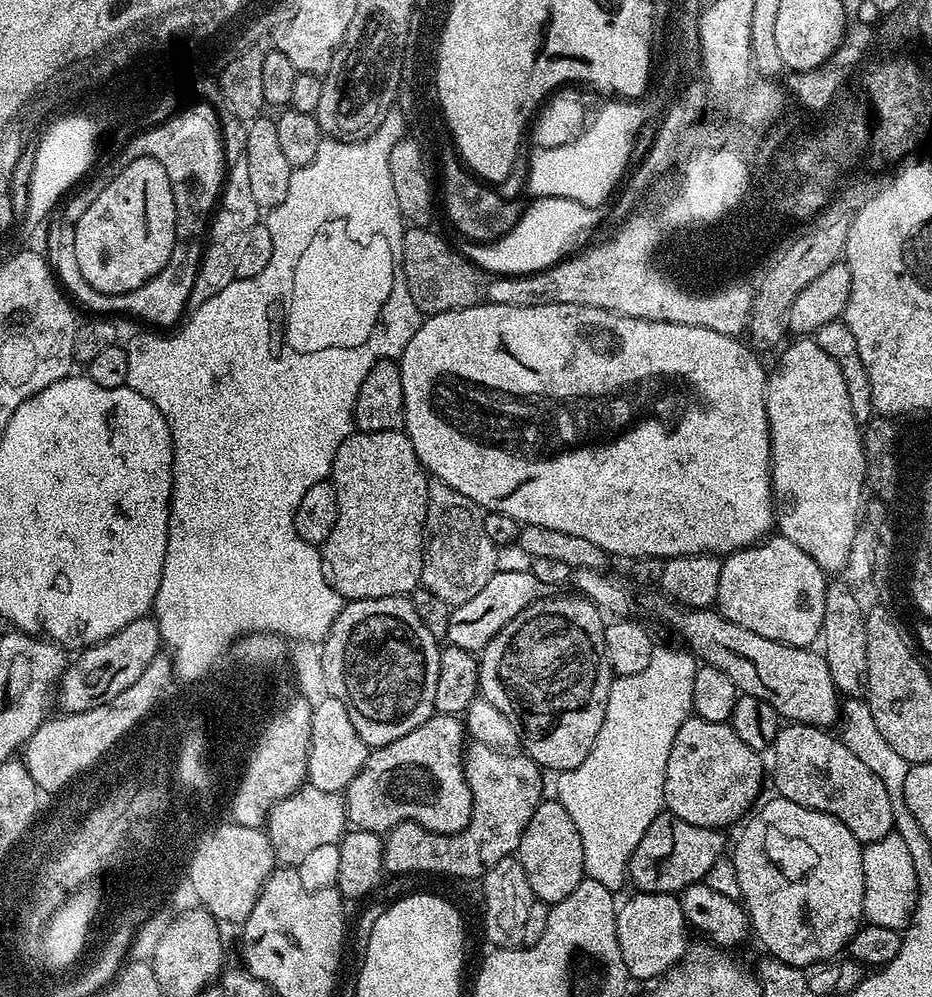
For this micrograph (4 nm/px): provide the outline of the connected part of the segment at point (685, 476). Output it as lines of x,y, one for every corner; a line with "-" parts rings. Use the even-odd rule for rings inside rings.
481,302
470,306
468,309
452,309
446,313
434,313
421,323
420,328
406,342
406,350
399,356
400,373
402,374
402,394
404,395
404,427
403,431
408,433
410,442
420,459
420,465
425,473
431,474
446,486
458,490
458,494
466,494
485,512
497,512
509,515
510,518
519,521
521,525
533,524
534,526
546,526
549,530
562,530
562,534
578,534
578,538
587,538
602,546
602,550
616,556
628,556
627,558
639,558
642,556
693,556
694,554
731,554
751,548
753,544
760,543
773,531
774,528
774,501
772,499
772,443
768,433
768,411
766,410
765,395
768,390
766,379
766,368
760,365
760,360
755,356
747,343
739,344
741,341
735,336
718,334
718,330
706,330
702,326
682,326
674,322
654,322
653,320
635,320
629,316
621,320
612,320
612,312
601,308
590,306
574,306
573,304
547,304
546,306
498,306
-
588,316
604,316
608,320
608,328
616,324
616,336
620,336
620,348
616,348
616,356
600,356
600,352
588,352
584,344
576,344
576,336
580,336
580,320
588,320

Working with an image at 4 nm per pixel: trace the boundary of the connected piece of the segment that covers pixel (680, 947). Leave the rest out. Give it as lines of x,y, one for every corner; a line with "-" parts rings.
636,892
628,901
621,903
616,910
616,933
618,934
618,947
622,950
622,962
626,962
626,970
633,981
655,981
663,977
684,959
685,952
690,947
690,925
682,914
682,906
675,895
666,892

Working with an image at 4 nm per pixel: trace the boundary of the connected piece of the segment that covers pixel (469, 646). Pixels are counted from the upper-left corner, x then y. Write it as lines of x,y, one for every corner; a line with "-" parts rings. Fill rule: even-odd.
520,566
505,568
508,568
505,572
504,569
496,571
490,578
490,582
486,582
486,586
482,586
482,590
474,594
474,598
469,598
468,601
455,605
451,609
446,637
448,644
453,644
473,654
479,654
499,634
502,626
518,618
518,614
522,614
526,606
553,595
554,588
546,582
540,582
531,570
524,569
523,572
520,569
523,567

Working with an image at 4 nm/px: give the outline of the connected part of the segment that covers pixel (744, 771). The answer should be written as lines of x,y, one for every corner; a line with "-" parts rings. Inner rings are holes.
695,714
682,721
678,734
674,734
674,746
670,746
670,758
666,762
666,774
664,775
664,803
667,811
672,812
678,818
682,818
686,822
690,822
694,826
702,826
703,828
719,828
727,829
727,824
732,824
735,820
743,821
745,817
753,811
754,805
761,799
760,787
763,786
764,780
766,784
766,764
760,761
761,753
757,749
746,746
746,742
742,742
742,738
738,738
738,734
732,729
731,723
719,724
718,722
706,722
702,717

